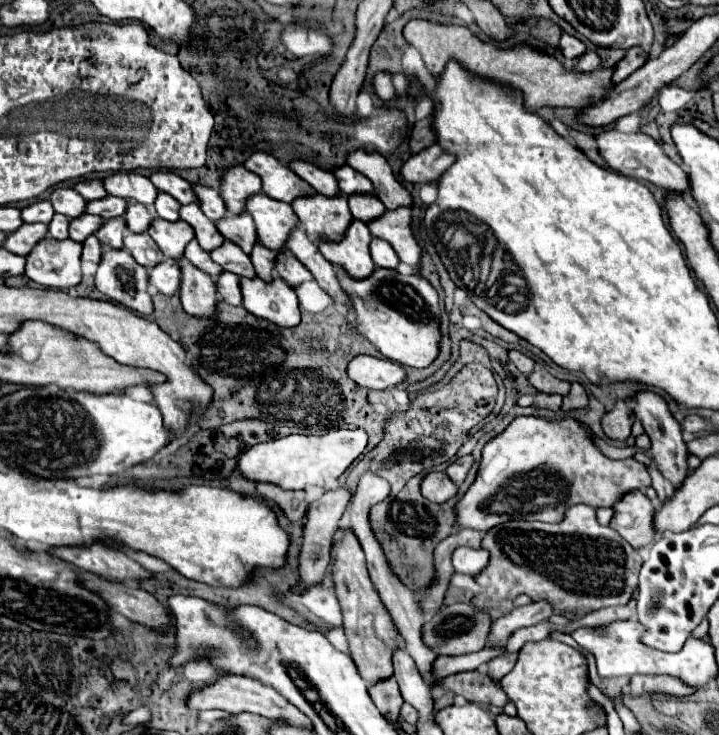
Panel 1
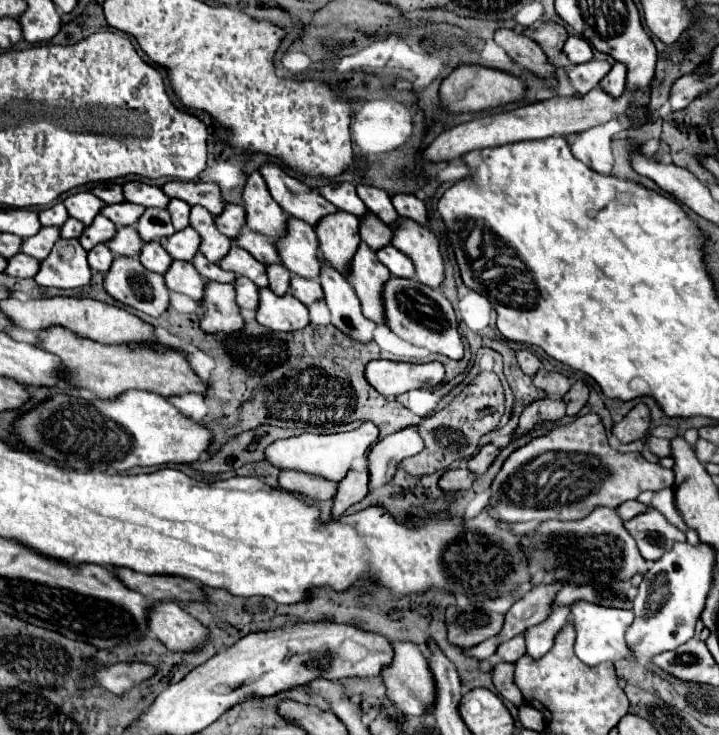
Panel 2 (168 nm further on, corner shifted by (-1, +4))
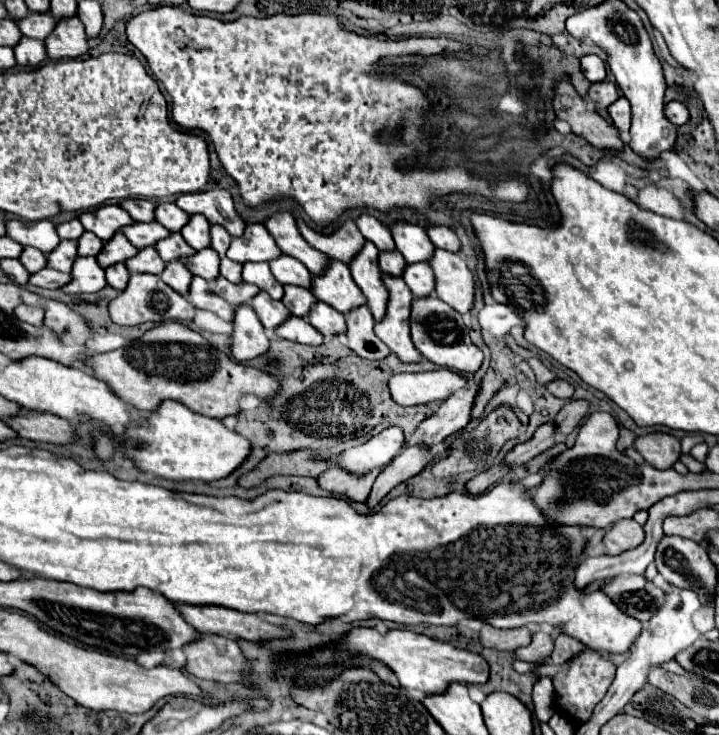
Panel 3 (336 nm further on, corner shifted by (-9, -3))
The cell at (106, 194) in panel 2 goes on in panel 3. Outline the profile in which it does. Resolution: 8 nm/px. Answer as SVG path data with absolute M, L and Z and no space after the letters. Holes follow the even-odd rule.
M126 199L126 201L122 201L122 207L126 207L130 217L138 223L150 223L156 219L154 217L156 203L148 201L148 199Z

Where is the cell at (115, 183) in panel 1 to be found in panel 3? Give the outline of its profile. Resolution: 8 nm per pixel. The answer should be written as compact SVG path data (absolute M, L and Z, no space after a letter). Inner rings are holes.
M160 203L156 207L156 221L162 223L172 233L182 231L182 227L188 223L188 219L190 219L190 215L186 215L186 211L178 209L178 205L174 205L174 203Z

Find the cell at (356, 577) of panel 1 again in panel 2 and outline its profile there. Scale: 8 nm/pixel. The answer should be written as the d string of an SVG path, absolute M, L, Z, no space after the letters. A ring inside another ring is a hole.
M394 640L392 642L394 648L394 660L382 668L380 678L382 684L386 686L386 698L404 714L412 716L412 718L420 718L422 712L428 708L432 708L434 704L434 680L432 680L432 672L426 664L424 654L420 652L420 648L410 642L410 640Z

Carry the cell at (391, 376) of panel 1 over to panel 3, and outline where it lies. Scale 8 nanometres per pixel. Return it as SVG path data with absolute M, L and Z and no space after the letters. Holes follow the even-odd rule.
M436 369L428 373L398 373L390 379L390 393L398 405L426 405L430 401L444 401L454 391L466 387L466 377L450 369Z

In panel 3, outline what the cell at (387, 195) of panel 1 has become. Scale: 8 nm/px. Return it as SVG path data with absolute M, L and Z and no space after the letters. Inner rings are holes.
M428 227L426 229L432 243L438 247L438 249L446 249L446 251L454 251L458 253L460 251L460 239L456 237L456 233L448 227Z

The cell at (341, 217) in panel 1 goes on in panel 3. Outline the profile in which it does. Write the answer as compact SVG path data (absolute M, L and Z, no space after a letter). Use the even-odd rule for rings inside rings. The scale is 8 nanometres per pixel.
M366 241L364 249L354 257L350 263L352 277L356 285L368 299L368 309L372 311L374 319L382 319L386 315L386 289L382 287L382 271L378 267L378 249L374 243Z

